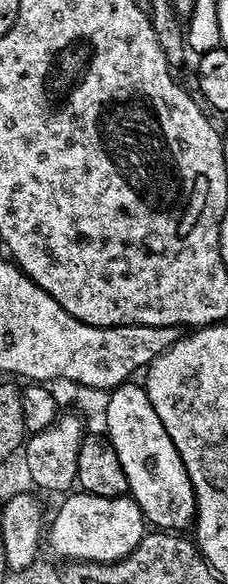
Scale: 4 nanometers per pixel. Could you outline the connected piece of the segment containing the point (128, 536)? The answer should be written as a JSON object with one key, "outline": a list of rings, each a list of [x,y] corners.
{"outline":[[[70,493],[62,500],[54,520],[48,523],[48,547],[65,561],[84,563],[115,563],[136,545],[148,533],[148,524],[142,515],[140,505],[129,494],[120,497],[96,497],[85,493]]]}

